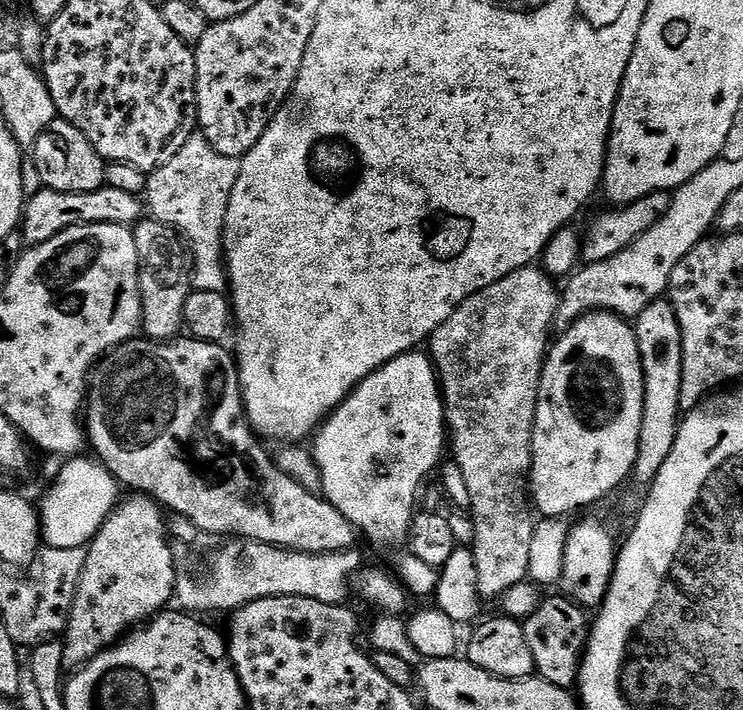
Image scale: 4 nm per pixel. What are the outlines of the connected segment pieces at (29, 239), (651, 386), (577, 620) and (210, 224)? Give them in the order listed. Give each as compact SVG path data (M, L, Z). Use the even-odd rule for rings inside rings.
M105 186L93 192L59 192L53 188L43 187L40 192L27 197L22 213L22 235L28 248L37 248L39 244L50 242L50 238L54 238L54 234L62 234L62 230L66 230L70 226L78 226L79 224L135 225L142 216L140 208L142 212L141 197L134 194L126 194L126 190L114 190Z
M661 298L654 301L646 310L642 310L634 320L634 331L640 361L642 362L642 374L644 375L644 405L642 406L642 430L638 434L638 458L634 469L634 480L643 486L651 485L656 479L658 470L670 458L670 450L674 450L676 435L680 429L682 413L680 410L680 395L682 394L682 330L676 317L676 308L667 299Z
M545 595L523 621L530 654L534 654L536 672L543 680L559 688L571 689L580 679L580 661L588 642L590 620L585 609L575 600L563 595Z
M202 134L194 135L170 162L156 168L148 177L146 208L158 222L175 228L194 257L192 286L195 291L229 291L228 269L224 259L224 219L230 194L238 182L240 160L218 154Z

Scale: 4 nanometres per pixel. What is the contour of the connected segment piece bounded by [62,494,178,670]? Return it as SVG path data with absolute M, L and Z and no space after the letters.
M151 496L129 497L119 501L87 545L81 582L62 633L65 669L75 670L90 662L137 626L159 616L176 595L178 563L172 557L173 545L166 535L165 509Z

